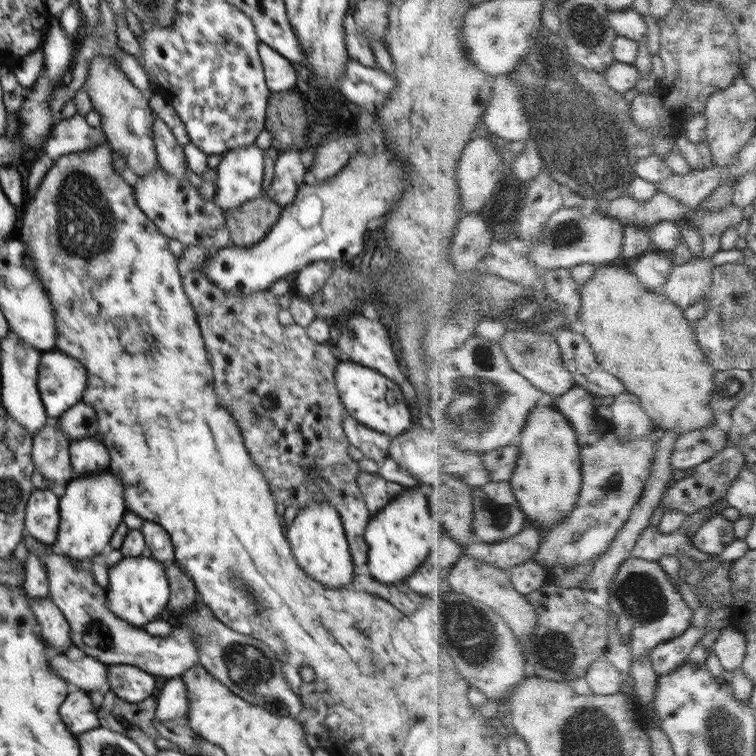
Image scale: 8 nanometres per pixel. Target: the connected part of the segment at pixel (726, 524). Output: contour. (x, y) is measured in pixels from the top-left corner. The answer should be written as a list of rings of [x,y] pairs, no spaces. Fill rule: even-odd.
[[[724,514],[714,515],[704,527],[694,536],[695,545],[711,554],[718,556],[722,554],[730,544],[738,540],[736,524],[728,520]]]

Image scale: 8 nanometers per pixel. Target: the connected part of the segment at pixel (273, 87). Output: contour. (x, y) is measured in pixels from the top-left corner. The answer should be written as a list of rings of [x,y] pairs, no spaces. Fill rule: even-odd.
[[[259,43],[257,50],[263,64],[265,81],[271,92],[291,91],[297,78],[292,63],[277,50],[263,43]]]

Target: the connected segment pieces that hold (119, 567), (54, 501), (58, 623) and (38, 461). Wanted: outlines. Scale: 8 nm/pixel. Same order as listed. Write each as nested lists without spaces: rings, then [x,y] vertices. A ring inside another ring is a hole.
[[[148,554],[123,557],[120,562],[109,568],[107,607],[118,617],[132,626],[143,628],[167,609],[169,601],[169,582],[166,576],[166,564],[158,562]]]
[[[50,489],[34,490],[25,508],[25,532],[46,545],[53,545],[60,522],[59,497]]]
[[[28,595],[26,597],[28,597],[29,607],[40,627],[40,636],[58,654],[66,654],[68,648],[72,648],[73,642],[70,638],[70,625],[62,611],[49,596],[41,599]]]
[[[47,417],[43,428],[33,436],[31,450],[35,470],[39,470],[46,480],[53,482],[56,486],[66,486],[73,478],[69,446],[71,441],[59,427],[59,417]]]

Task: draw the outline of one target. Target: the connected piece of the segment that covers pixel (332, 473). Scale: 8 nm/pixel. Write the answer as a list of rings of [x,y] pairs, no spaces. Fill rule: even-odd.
[[[194,269],[186,276],[182,276],[183,289],[186,297],[190,300],[192,307],[195,309],[197,321],[201,328],[201,334],[205,342],[207,357],[212,365],[214,390],[218,397],[219,404],[224,407],[236,420],[239,426],[245,449],[248,450],[254,464],[258,466],[264,478],[268,481],[270,492],[274,497],[276,504],[284,504],[286,507],[296,506],[298,510],[306,508],[311,502],[329,502],[336,510],[342,520],[342,524],[348,539],[349,551],[354,564],[367,564],[367,550],[364,533],[367,524],[372,518],[372,513],[366,506],[364,495],[360,492],[357,485],[357,474],[361,472],[357,461],[348,455],[349,440],[347,439],[345,430],[343,429],[343,420],[345,419],[344,412],[346,411],[341,403],[336,383],[334,383],[334,374],[336,365],[339,360],[333,356],[332,350],[325,343],[314,342],[305,332],[303,327],[296,324],[284,325],[279,321],[279,306],[278,296],[270,290],[258,291],[248,296],[236,296],[236,294],[221,289],[216,283],[210,282],[200,269]],[[278,394],[284,394],[284,398],[278,402]]]

